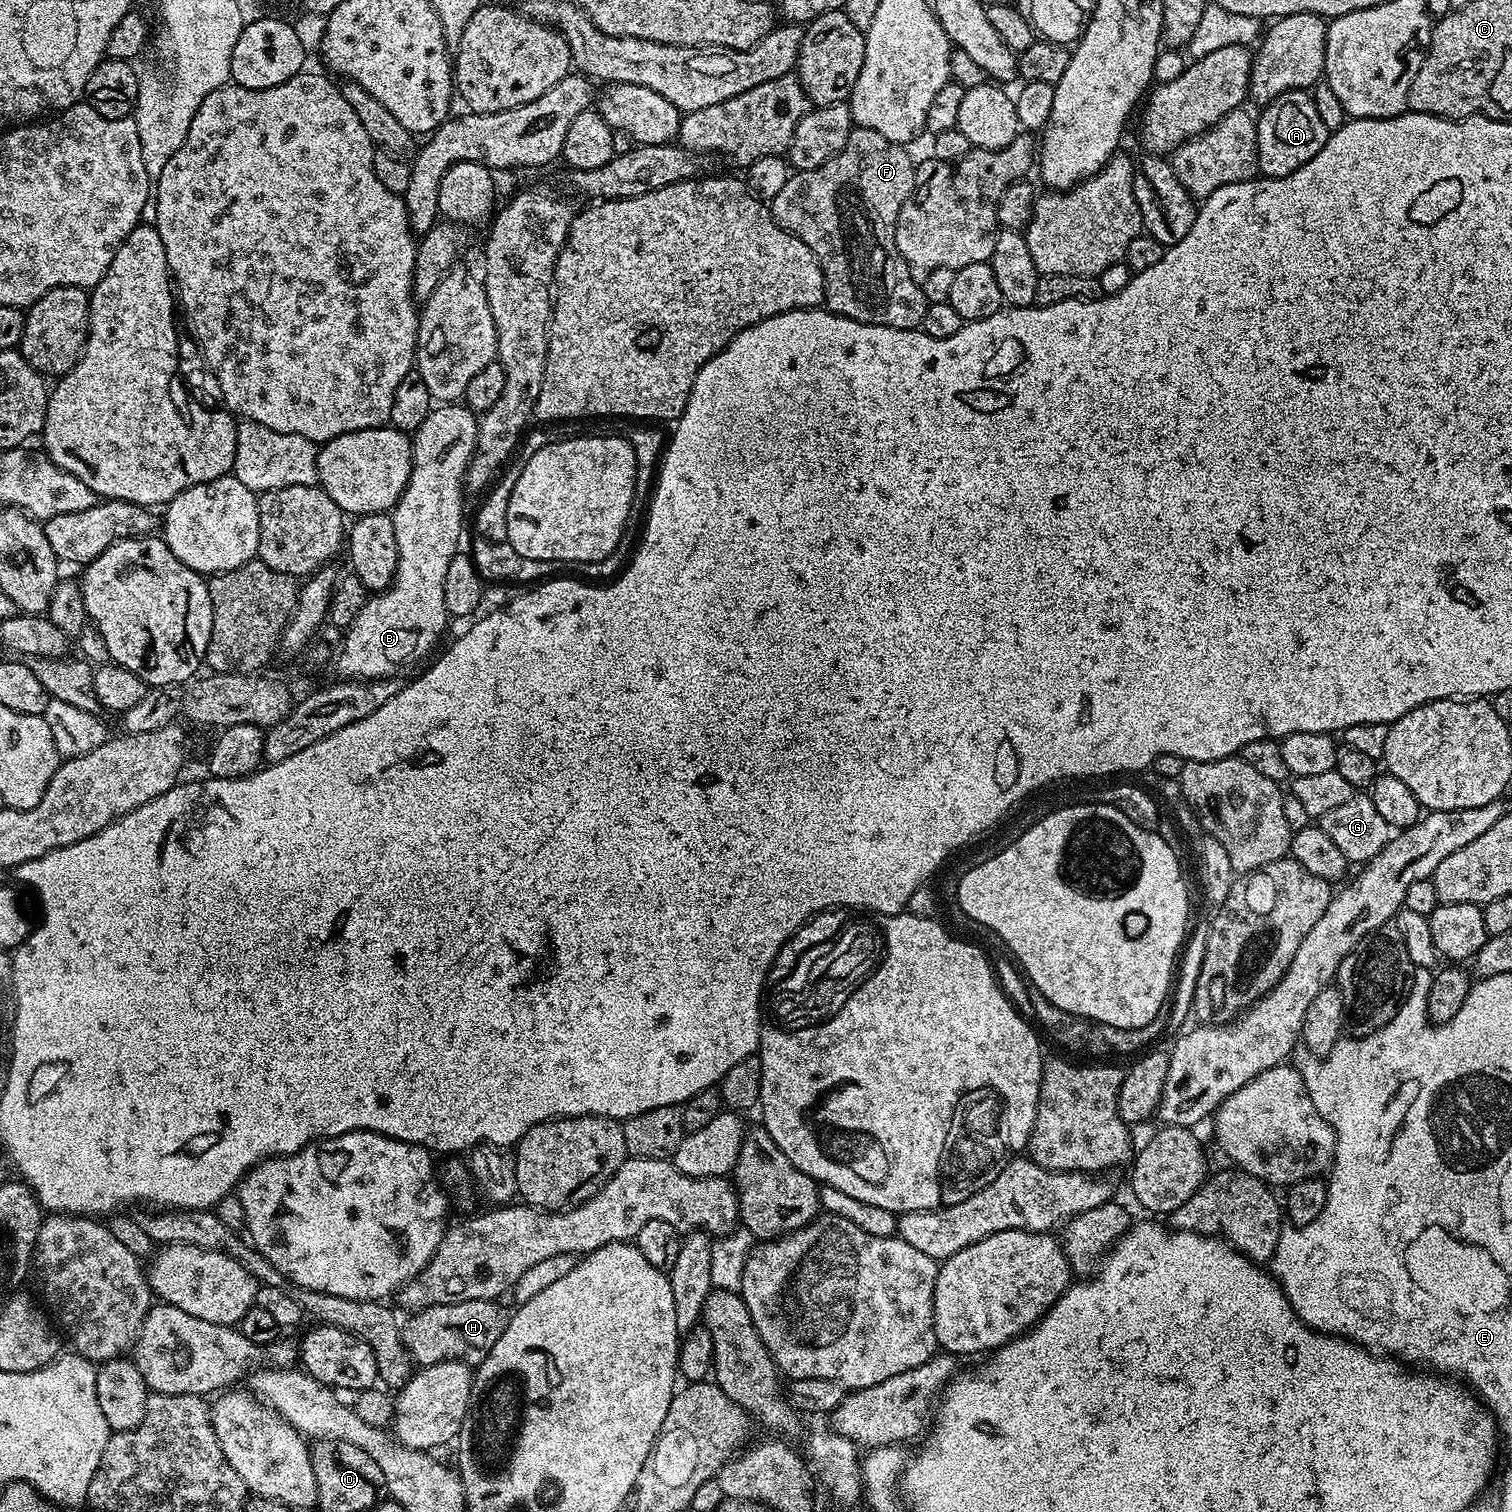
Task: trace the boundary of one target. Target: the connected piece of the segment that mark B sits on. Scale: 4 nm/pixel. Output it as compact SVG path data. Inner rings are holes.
M444 402L433 407L426 422L418 426L411 437L412 473L390 515L394 522L394 538L398 538L398 562L392 584L385 592L373 595L362 606L358 618L343 633L334 656L334 665L344 678L354 680L382 680L397 675L403 664L415 656L428 652L436 639L450 623L446 602L442 598L442 586L446 583L446 569L458 555L460 527L464 524L464 475L476 449L477 413L460 402Z

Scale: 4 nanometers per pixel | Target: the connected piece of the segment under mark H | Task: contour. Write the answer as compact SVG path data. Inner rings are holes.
M475 1300L474 1302L454 1302L453 1304L439 1304L422 1308L413 1312L403 1325L404 1343L412 1354L412 1359L417 1365L437 1364L443 1360L463 1360L469 1366L475 1366L484 1359L484 1356L502 1338L502 1330L506 1330L509 1313L499 1308L496 1300Z

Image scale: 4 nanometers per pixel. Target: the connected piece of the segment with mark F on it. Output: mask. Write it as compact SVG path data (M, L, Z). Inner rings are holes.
M853 127L841 152L814 170L793 171L786 186L782 186L782 190L770 201L775 220L814 250L814 258L818 258L818 266L822 266L824 304L829 312L863 324L891 328L916 330L924 323L929 302L923 294L921 281L910 274L908 263L896 245L896 219L900 205L910 198L916 181L916 164L908 151L905 145L882 138L878 130Z

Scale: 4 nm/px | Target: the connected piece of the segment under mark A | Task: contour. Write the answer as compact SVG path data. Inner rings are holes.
M1304 90L1283 92L1269 104L1263 105L1256 116L1256 133L1258 134L1259 175L1264 178L1285 176L1298 170L1310 158L1320 154L1328 147L1328 128L1322 126L1318 110L1314 110L1311 95Z

